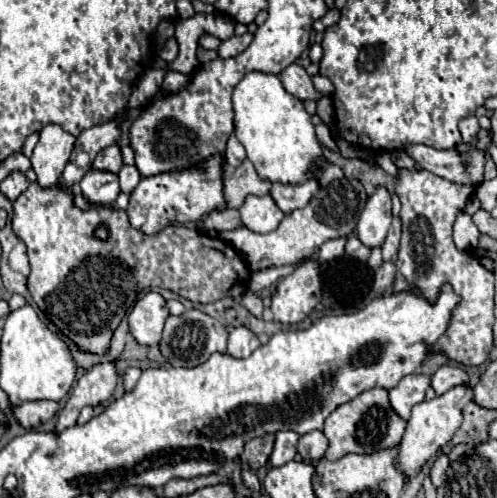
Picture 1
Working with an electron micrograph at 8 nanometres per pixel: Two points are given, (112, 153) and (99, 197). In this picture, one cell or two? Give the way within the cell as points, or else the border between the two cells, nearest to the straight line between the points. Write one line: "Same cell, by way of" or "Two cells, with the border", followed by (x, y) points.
Two cells, with the border (91, 169), (117, 174)

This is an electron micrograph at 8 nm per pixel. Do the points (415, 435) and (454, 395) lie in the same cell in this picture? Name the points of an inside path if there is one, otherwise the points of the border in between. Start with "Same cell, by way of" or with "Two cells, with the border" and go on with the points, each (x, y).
Same cell, by way of (420, 419)

